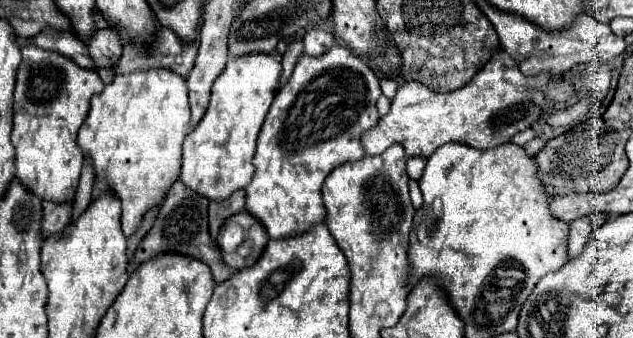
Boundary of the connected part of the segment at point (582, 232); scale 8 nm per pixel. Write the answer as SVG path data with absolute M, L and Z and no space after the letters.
M587 214L575 222L571 222L571 232L569 232L569 258L577 256L579 250L583 250L589 234L601 226L607 220L607 214Z

